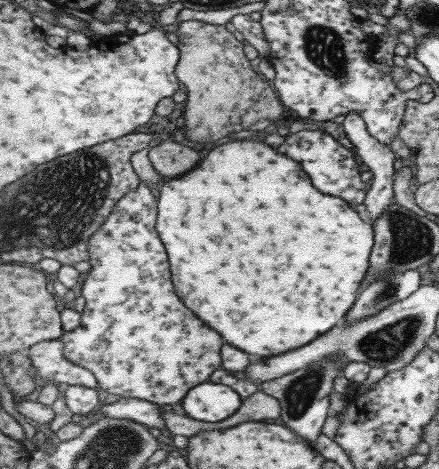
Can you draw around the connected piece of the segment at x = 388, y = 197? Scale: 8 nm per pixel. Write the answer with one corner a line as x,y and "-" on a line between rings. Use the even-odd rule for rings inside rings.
350,113
345,115
343,121
344,131
346,137
353,143
357,154
361,157
362,161
368,166
368,169
372,172
374,182
370,186
369,193
366,197
366,210
368,211
368,217
372,221
379,219
390,205
394,204
395,193
393,193
393,180
395,174
395,159
398,156
391,151
389,145
381,143
376,137
370,134
370,130
367,127
366,121
361,113

